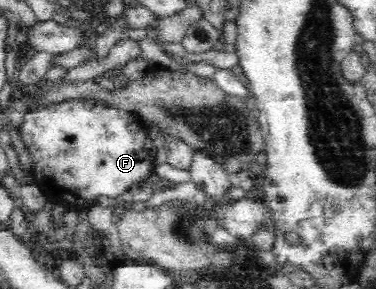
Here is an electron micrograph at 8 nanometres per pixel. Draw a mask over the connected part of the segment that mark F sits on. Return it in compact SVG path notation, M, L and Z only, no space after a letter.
M73 100L53 105L36 107L28 111L17 128L18 140L32 157L34 184L38 185L44 202L60 204L70 210L86 210L94 206L98 198L116 198L128 192L130 186L146 182L155 173L150 150L144 148L149 134L148 124L137 113L117 107L107 107L94 101Z

